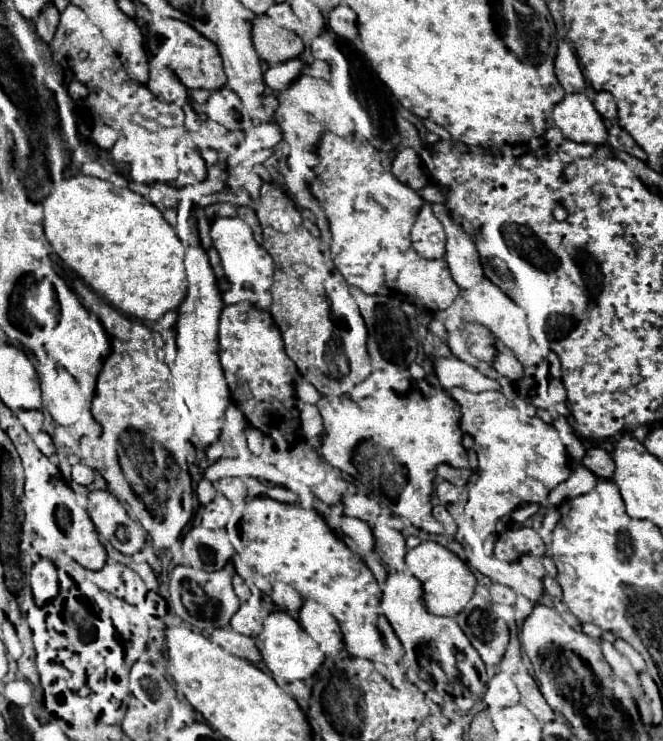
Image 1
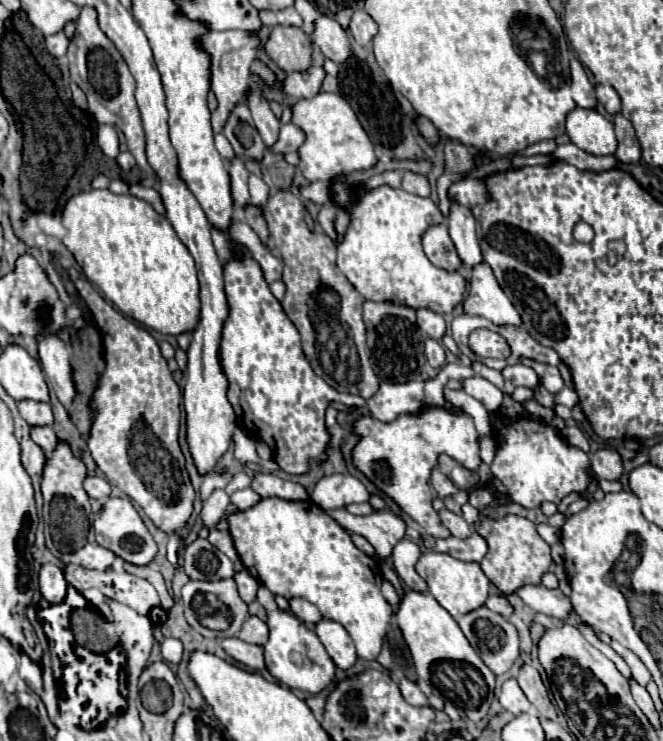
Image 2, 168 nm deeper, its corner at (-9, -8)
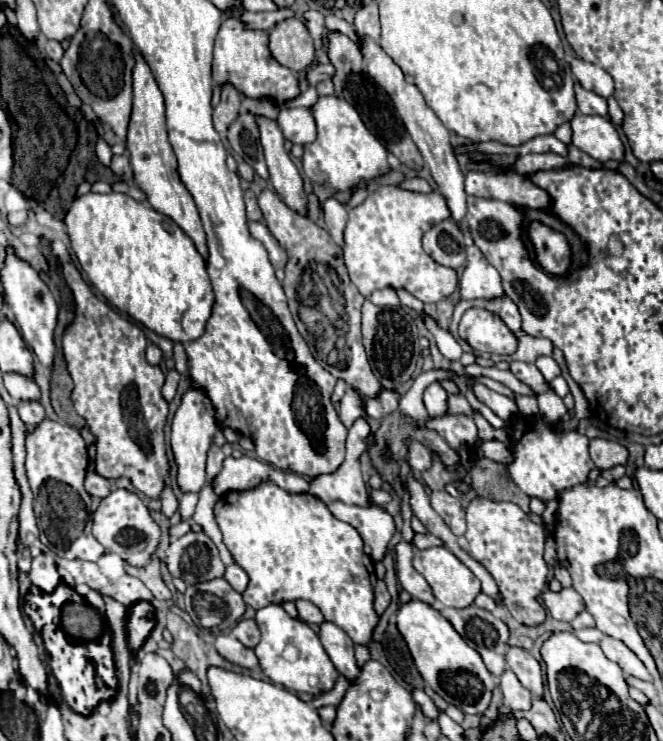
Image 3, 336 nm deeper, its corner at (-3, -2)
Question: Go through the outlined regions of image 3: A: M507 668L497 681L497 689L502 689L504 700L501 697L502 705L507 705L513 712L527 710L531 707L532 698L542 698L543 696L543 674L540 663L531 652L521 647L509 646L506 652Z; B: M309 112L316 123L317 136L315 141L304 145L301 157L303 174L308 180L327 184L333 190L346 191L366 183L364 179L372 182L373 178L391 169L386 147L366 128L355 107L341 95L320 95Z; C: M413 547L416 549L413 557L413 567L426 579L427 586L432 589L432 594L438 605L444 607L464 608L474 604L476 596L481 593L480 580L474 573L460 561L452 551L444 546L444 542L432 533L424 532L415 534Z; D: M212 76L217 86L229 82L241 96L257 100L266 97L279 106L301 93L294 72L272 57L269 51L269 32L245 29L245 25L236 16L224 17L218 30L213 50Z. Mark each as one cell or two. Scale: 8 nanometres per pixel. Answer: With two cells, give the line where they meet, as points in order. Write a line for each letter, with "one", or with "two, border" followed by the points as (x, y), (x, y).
A: two, border (508, 666), (519, 682), (532, 697)
B: one
C: two, border (443, 546), (438, 545), (416, 549)
D: one

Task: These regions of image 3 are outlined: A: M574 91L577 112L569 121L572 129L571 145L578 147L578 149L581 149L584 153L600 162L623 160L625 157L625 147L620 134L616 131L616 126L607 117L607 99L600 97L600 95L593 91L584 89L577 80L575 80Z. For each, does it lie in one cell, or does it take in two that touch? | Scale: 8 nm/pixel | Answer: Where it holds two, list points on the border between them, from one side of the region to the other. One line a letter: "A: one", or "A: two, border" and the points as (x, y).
A: two, border (577, 112), (592, 114), (606, 116)

